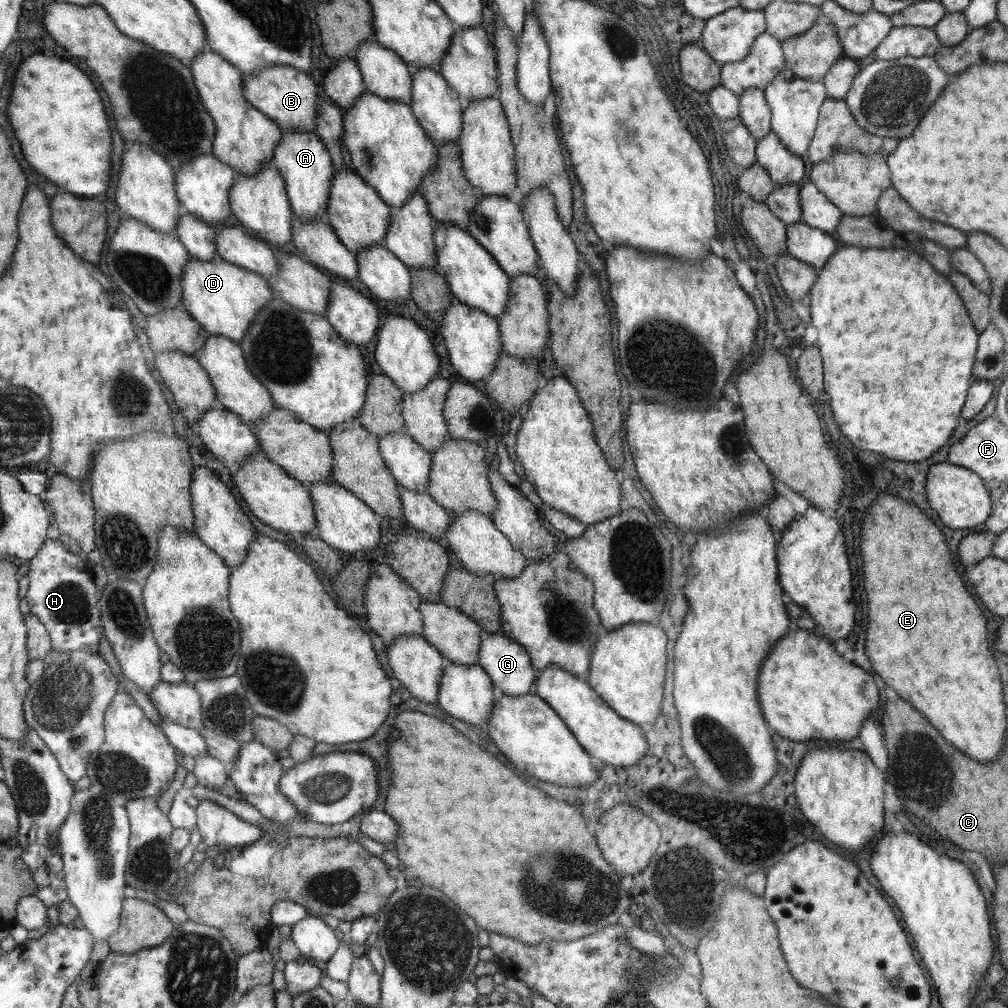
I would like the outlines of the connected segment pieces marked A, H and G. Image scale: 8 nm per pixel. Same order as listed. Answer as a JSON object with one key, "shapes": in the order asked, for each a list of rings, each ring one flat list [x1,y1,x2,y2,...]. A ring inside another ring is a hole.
{"shapes":[[[303,131,282,133,279,143,275,145,274,158,271,162,279,169,283,181,286,182,287,196,291,208,294,208,295,217,299,217,299,221,325,220,334,167,331,164,330,152,319,140,319,136]],[[47,539,38,555,29,562,29,589,25,596,30,612,45,624,52,640,53,654,90,650,99,652,99,642,107,634,100,608,101,592,97,590,95,578,88,560,67,549,58,539]],[[501,631,483,634,478,653,479,666,483,667,495,688,499,688,503,695,517,696,529,693,533,680,537,679,537,675,541,673,530,663,530,657,526,649,517,641,505,636]]]}

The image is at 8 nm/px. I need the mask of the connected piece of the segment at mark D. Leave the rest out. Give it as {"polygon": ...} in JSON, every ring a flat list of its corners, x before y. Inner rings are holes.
{"polygon":[[215,256,211,261,189,260,183,270,182,276,182,298,180,308,186,310,189,316,194,318,201,325,201,328,209,335,221,335,235,341,243,339,247,329,251,326,251,321,257,315,257,311,274,298,270,286,265,278,260,277,258,273,249,271,224,261,221,257]]}

